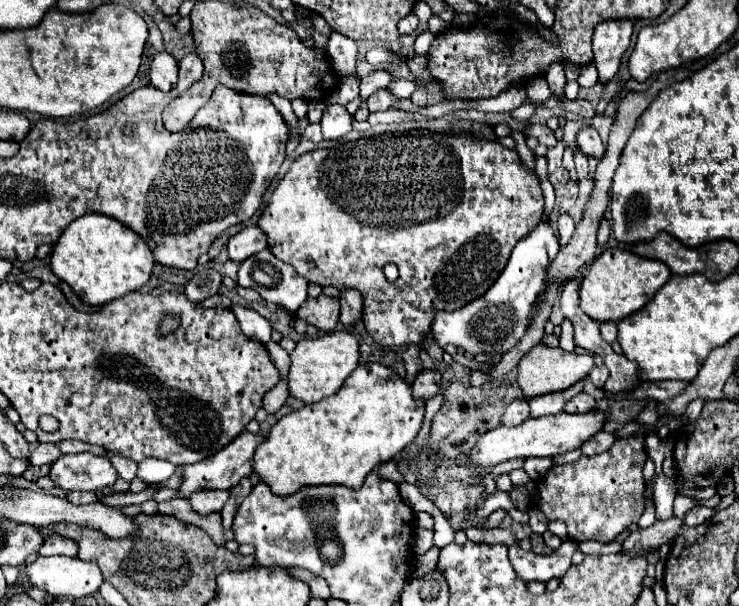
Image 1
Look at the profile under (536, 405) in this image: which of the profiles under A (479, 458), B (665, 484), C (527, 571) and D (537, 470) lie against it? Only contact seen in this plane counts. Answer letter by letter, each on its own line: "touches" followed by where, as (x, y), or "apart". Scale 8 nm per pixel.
A: touches (546, 415)
B: apart
C: apart
D: apart

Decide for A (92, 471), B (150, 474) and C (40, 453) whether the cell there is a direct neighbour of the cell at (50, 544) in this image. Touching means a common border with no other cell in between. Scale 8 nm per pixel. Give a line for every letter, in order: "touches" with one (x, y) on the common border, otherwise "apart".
A: apart
B: apart
C: apart

